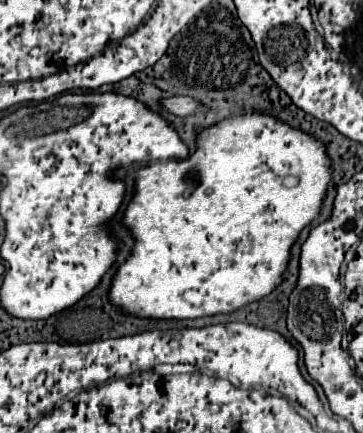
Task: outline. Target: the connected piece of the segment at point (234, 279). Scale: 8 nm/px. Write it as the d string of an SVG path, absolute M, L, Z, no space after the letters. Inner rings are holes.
M242 111L240 115L236 115L232 119L226 119L210 129L200 131L198 149L192 157L188 157L184 161L166 161L166 163L160 161L160 163L154 163L154 165L148 165L148 167L142 167L136 171L136 195L124 213L124 223L130 227L132 235L136 237L136 247L132 249L132 255L126 259L126 263L120 265L120 269L114 277L114 283L110 289L112 303L118 305L120 309L124 309L124 313L132 313L138 317L196 319L202 315L230 313L230 311L244 307L250 301L258 301L258 299L266 297L280 283L280 277L288 265L290 247L296 241L298 233L318 215L328 181L330 181L330 165L328 165L328 157L324 157L324 145L320 145L320 141L312 141L306 133L296 133L294 129L288 129L288 125L276 125L276 121L272 121L272 117ZM188 171L198 173L198 177L200 177L198 183L186 183L182 179Z

